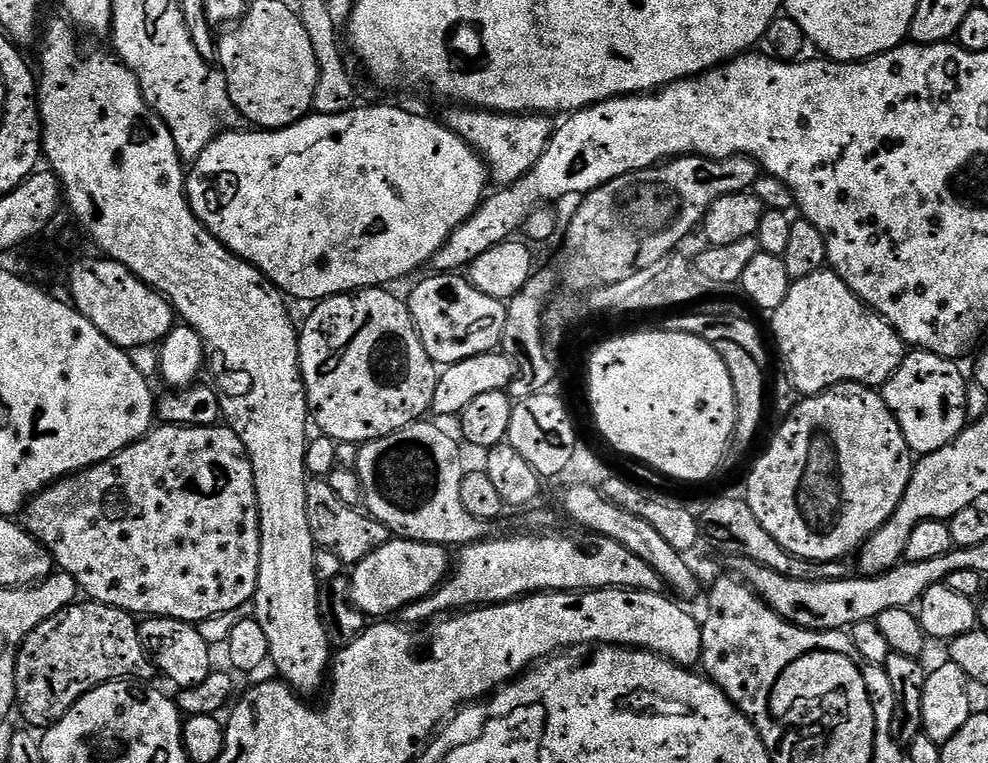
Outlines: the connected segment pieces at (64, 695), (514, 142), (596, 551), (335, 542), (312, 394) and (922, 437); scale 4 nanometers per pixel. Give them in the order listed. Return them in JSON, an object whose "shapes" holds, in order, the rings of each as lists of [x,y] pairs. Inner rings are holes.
{"shapes":[[[[77,602],[46,618],[20,645],[16,659],[18,712],[24,715],[25,725],[46,730],[90,690],[115,680],[148,682],[152,672],[154,676],[154,665],[142,646],[140,624],[133,613],[109,604]]],[[[452,106],[446,117],[448,129],[471,146],[488,167],[491,179],[497,185],[507,186],[521,180],[542,158],[552,140],[554,124],[544,114],[505,114],[473,108]]],[[[523,534],[524,536],[503,536],[479,540],[476,544],[466,544],[459,549],[460,557],[455,557],[450,575],[440,587],[418,602],[408,604],[402,610],[402,620],[408,626],[424,626],[435,621],[441,614],[457,614],[490,604],[509,604],[521,596],[532,596],[536,592],[590,592],[593,588],[633,588],[643,592],[664,592],[666,585],[654,570],[638,554],[630,554],[626,546],[595,534],[580,536],[552,536],[556,534]]],[[[312,478],[306,490],[306,518],[310,518],[310,534],[317,549],[332,551],[344,566],[355,566],[364,561],[390,539],[388,528],[359,507],[351,508],[334,494],[329,481]],[[361,512],[361,513],[360,513]]],[[[365,288],[359,292],[345,294],[343,296],[331,296],[329,300],[321,300],[315,305],[316,308],[308,316],[304,328],[299,329],[300,338],[300,373],[306,386],[308,395],[308,410],[313,425],[320,427],[319,431],[328,438],[334,440],[337,445],[356,444],[363,446],[369,440],[377,440],[383,436],[394,434],[398,430],[408,428],[411,424],[417,423],[421,418],[429,415],[434,398],[434,390],[438,379],[437,365],[428,357],[426,350],[420,341],[420,335],[416,332],[416,324],[412,321],[412,313],[408,311],[408,305],[403,299],[391,296],[391,291],[384,288]]],[[[912,350],[905,355],[898,370],[882,386],[882,395],[886,406],[894,414],[902,434],[906,438],[908,448],[913,454],[929,456],[934,450],[942,450],[966,426],[968,420],[968,384],[960,373],[961,365],[945,356]]]]}

